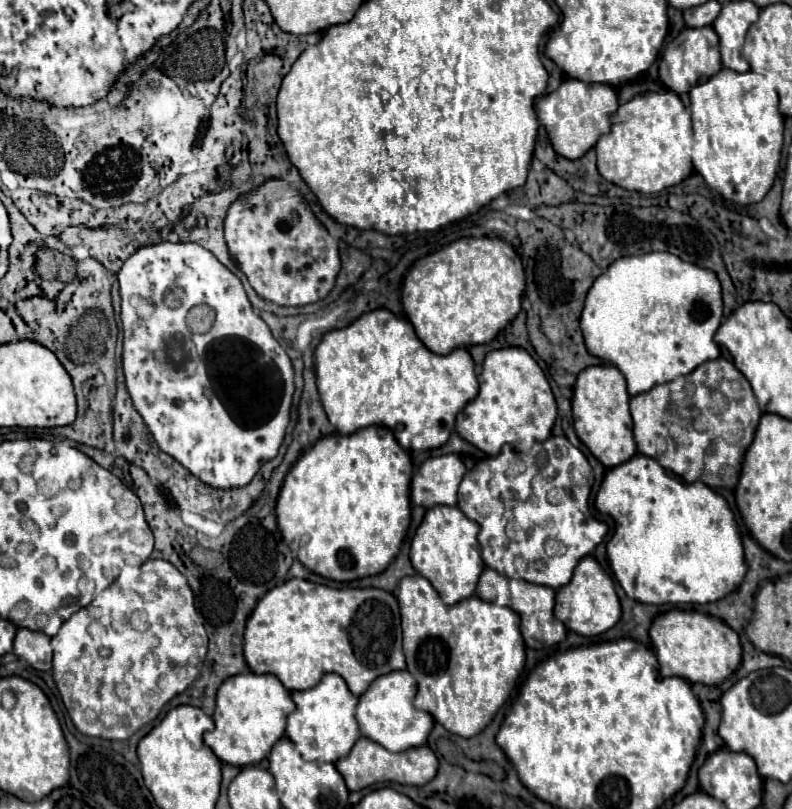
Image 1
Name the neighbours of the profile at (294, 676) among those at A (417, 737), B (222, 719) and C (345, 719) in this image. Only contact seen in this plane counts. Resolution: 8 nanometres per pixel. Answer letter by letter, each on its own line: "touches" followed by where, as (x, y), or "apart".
A: touches (380, 676)
B: touches (272, 674)
C: touches (320, 679)

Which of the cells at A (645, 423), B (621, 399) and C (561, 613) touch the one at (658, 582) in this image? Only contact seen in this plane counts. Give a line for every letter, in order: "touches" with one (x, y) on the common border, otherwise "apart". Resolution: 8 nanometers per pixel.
A: touches (675, 474)
B: touches (622, 462)
C: touches (613, 578)

